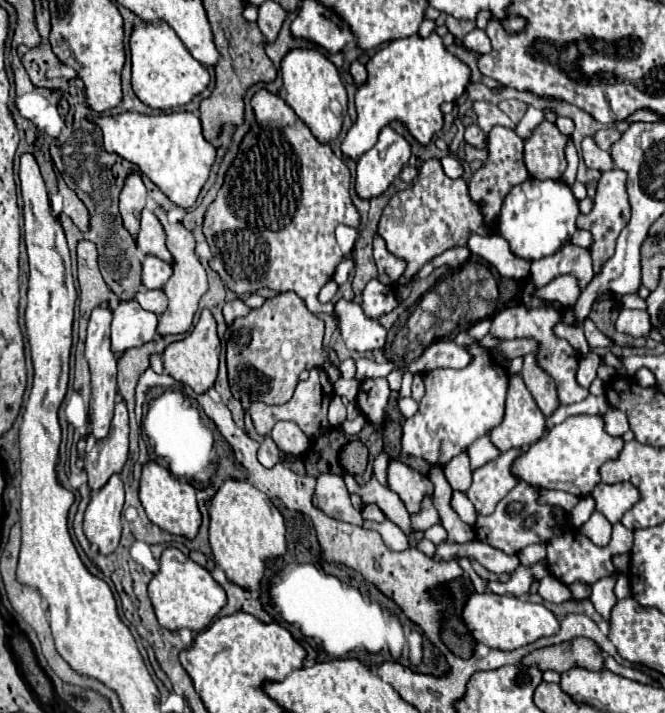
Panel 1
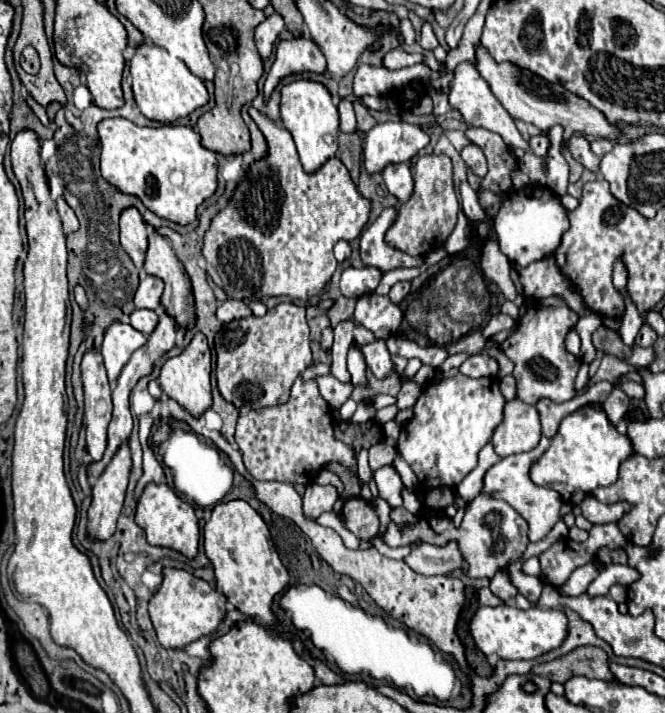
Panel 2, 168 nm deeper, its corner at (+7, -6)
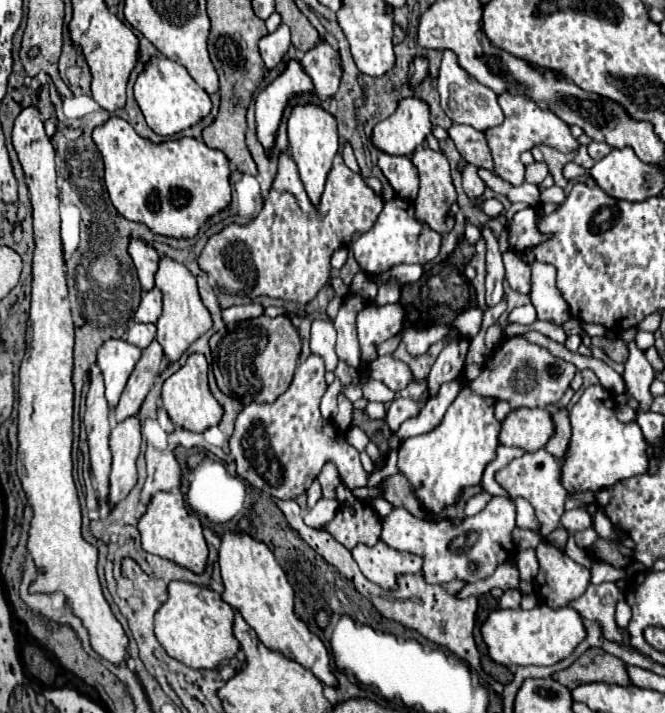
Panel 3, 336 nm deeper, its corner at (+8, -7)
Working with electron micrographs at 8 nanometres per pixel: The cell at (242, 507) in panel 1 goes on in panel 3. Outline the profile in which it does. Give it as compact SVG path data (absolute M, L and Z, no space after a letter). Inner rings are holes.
M227 532L221 538L219 548L219 564L221 564L221 576L225 584L223 600L233 608L239 610L245 622L257 632L259 642L267 646L269 650L281 652L289 660L295 660L303 668L311 670L323 684L337 688L337 678L331 670L331 658L327 652L327 646L323 640L309 630L309 626L297 618L293 608L293 588L283 572L283 568L277 564L273 552L263 544L257 542L249 534L233 534Z

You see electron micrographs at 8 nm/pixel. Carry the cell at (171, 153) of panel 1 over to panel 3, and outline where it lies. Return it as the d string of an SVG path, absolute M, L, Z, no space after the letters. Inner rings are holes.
M113 116L93 130L93 142L103 156L105 186L113 206L123 218L145 224L153 234L193 238L207 218L231 204L227 156L195 138L151 144L123 118Z

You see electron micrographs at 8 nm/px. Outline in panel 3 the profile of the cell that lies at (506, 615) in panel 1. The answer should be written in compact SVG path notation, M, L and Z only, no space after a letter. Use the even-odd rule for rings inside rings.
M539 604L531 610L495 610L481 628L483 640L489 648L489 656L505 666L553 666L559 660L567 658L581 640L585 640L587 632L583 626L583 618L571 606L553 610L545 604Z

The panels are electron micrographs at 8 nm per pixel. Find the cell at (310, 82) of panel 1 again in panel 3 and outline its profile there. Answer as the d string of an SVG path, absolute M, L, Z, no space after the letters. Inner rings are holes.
M311 104L309 106L295 106L291 112L291 118L287 122L287 134L289 134L289 152L297 164L297 170L299 170L301 182L307 190L307 196L313 206L319 206L319 200L321 200L321 194L325 188L325 180L331 170L333 156L339 150L337 122L329 112L325 112L319 106L311 106Z

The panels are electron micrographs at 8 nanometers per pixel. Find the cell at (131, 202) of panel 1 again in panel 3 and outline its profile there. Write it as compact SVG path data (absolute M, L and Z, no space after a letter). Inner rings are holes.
M131 240L129 254L135 262L141 288L145 292L149 292L155 286L155 272L159 268L159 256L157 256L155 248L147 248L147 244L143 240Z

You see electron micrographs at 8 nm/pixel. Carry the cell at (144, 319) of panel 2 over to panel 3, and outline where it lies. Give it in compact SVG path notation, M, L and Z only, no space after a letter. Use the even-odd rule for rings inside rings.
M133 324L129 330L127 330L127 334L125 334L125 340L129 342L129 344L133 344L133 346L137 346L137 348L147 348L151 342L153 342L153 338L155 338L155 332L157 332L157 328L153 326L153 324Z

